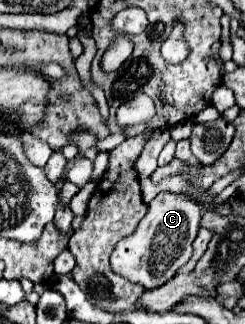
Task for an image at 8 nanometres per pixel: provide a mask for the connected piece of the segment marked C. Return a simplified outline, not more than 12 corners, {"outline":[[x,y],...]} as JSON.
{"outline":[[159,194],[111,268],[147,290],[191,258],[201,208]]}

